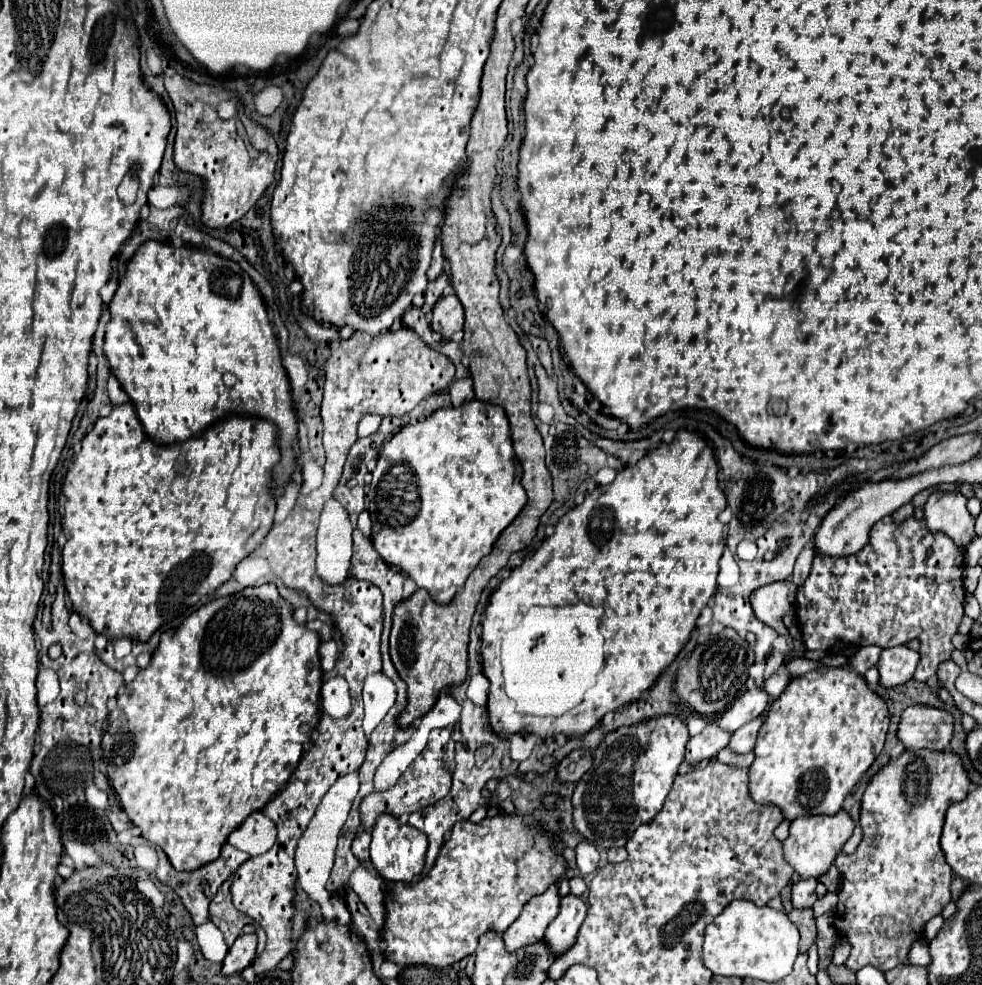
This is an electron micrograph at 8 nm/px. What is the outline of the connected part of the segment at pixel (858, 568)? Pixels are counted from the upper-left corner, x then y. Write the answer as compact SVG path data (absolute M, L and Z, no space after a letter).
M884 517L872 527L870 541L860 553L840 559L830 559L822 555L814 557L812 571L796 593L796 615L804 647L808 651L814 649L830 651L834 641L852 643L858 647L864 645L894 647L904 645L906 641L918 637L922 641L922 647L914 679L934 681L938 665L950 659L954 651L952 637L956 635L958 625L964 617L962 571L964 571L964 553L946 535L928 531L924 521L918 521L914 517L906 519L900 527L892 523L892 517Z

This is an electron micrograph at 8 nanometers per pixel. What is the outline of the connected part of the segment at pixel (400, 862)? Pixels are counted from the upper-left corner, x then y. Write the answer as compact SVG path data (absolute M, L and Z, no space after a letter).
M380 815L376 819L370 843L370 861L384 881L410 883L424 869L426 849L428 849L428 839L416 827L400 823L398 819L394 819L394 815Z

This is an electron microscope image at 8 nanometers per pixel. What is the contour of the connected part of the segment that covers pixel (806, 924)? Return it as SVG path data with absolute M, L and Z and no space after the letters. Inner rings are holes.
M792 909L788 917L798 927L800 937L802 937L800 939L800 951L806 953L810 943L816 937L816 917L814 917L814 911L812 909Z

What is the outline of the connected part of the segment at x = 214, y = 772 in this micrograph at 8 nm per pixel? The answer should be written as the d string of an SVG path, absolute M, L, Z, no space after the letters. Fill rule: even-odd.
M264 583L258 587L246 587L238 593L214 599L194 611L184 619L182 627L168 629L160 637L158 649L152 653L152 659L146 669L142 669L132 683L126 683L126 691L118 695L118 709L108 717L108 727L102 739L104 763L108 767L108 777L114 791L120 795L120 807L128 811L130 821L140 827L142 837L150 843L160 845L174 869L194 871L220 855L220 849L228 835L254 811L260 811L290 779L294 767L298 767L304 753L304 745L310 743L310 735L298 731L298 727L308 721L316 723L320 719L320 689L324 683L324 673L320 669L320 635L306 629L294 621L294 607L278 593L274 583Z

